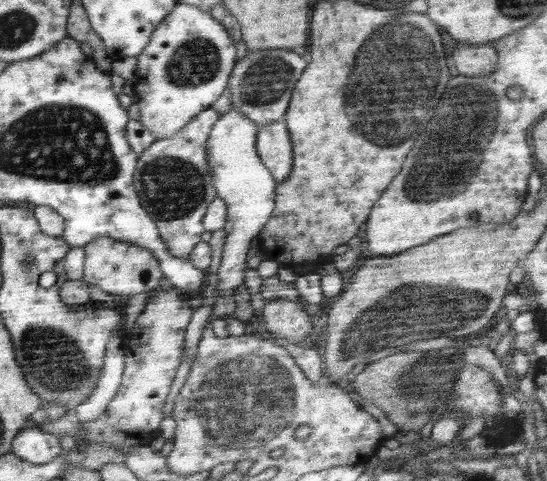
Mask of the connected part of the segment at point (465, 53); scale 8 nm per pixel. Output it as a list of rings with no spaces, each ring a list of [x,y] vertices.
[[[466,45],[452,53],[452,61],[458,73],[488,78],[497,69],[499,57],[492,45]]]

